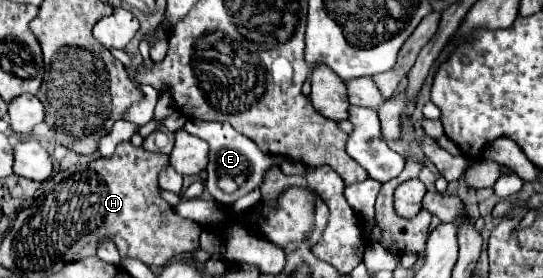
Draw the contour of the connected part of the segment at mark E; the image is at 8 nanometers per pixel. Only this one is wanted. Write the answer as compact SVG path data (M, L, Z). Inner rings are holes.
M188 120L182 128L184 132L198 136L202 140L206 140L210 144L210 164L208 164L208 178L206 178L206 188L210 192L210 196L222 204L222 206L230 206L234 204L238 198L246 196L248 192L260 188L262 180L264 180L264 172L274 166L274 158L264 154L252 140L244 138L244 134L236 132L230 124L224 122L204 122L204 120ZM222 180L230 180L234 186L230 190L222 188L220 182Z

